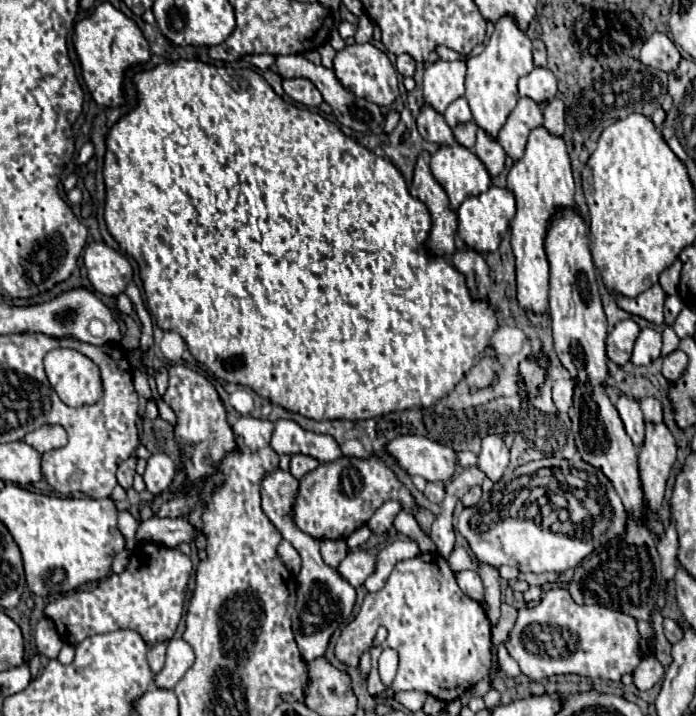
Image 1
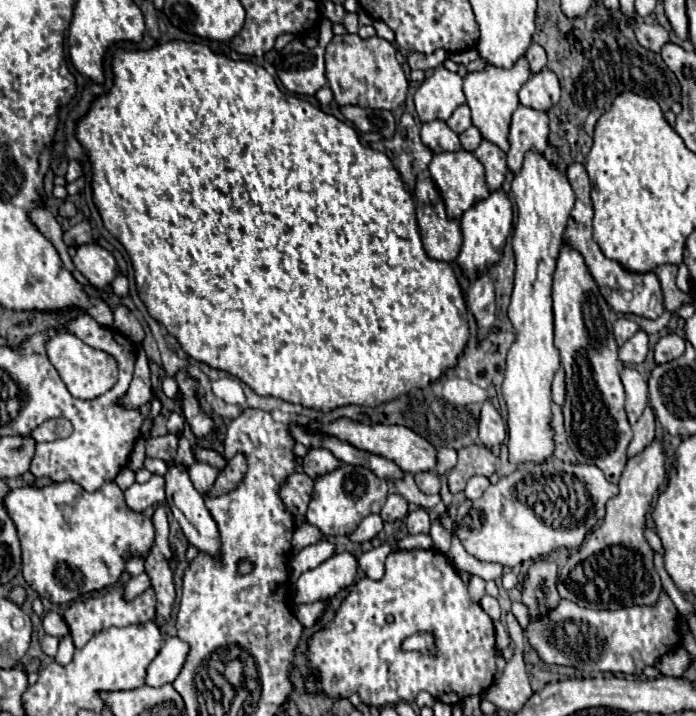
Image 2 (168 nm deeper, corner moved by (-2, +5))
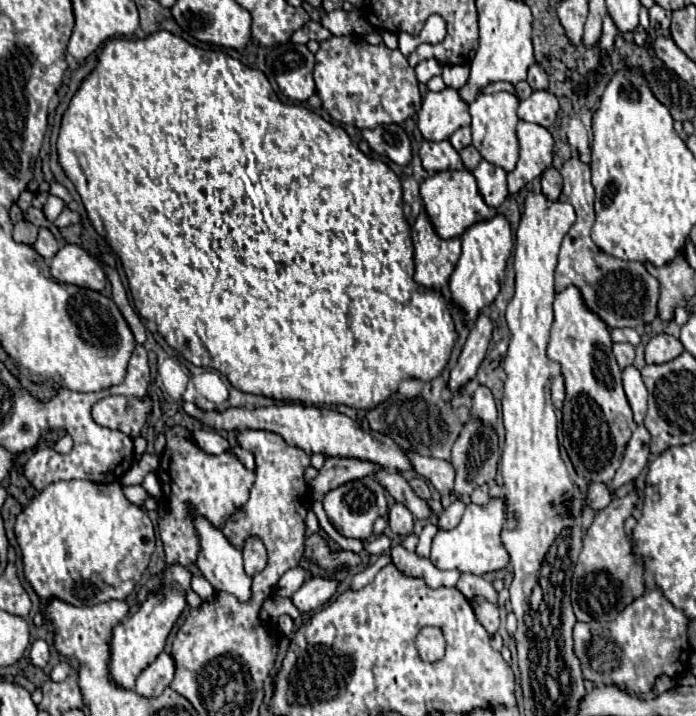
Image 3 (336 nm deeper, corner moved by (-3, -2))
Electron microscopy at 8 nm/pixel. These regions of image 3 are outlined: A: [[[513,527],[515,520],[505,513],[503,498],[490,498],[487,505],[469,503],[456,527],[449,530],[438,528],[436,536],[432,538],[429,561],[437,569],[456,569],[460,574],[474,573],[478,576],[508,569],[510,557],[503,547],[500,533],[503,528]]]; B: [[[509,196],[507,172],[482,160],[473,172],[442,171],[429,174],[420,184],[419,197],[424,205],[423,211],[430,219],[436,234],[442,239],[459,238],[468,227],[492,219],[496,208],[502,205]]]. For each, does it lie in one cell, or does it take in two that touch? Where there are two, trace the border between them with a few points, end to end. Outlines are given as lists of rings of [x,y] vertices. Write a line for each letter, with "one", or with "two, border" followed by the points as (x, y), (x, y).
A: one
B: two, border (472, 172), (471, 174), (474, 177), (479, 195), (489, 206), (495, 209)

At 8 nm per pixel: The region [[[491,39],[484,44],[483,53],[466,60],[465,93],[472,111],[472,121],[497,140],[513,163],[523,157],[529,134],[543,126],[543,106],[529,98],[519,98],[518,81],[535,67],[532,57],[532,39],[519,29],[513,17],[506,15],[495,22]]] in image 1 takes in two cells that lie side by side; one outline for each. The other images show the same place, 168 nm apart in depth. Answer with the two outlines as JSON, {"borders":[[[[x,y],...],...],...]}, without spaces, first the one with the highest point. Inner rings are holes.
{"borders":[[[[506,15],[495,22],[491,39],[484,44],[483,53],[466,60],[465,93],[477,128],[496,140],[509,114],[519,101],[518,81],[535,67],[532,57],[532,39],[519,29],[513,17]]],[[[520,98],[500,129],[496,140],[511,163],[523,157],[531,131],[543,126],[542,108],[529,98]]]]}

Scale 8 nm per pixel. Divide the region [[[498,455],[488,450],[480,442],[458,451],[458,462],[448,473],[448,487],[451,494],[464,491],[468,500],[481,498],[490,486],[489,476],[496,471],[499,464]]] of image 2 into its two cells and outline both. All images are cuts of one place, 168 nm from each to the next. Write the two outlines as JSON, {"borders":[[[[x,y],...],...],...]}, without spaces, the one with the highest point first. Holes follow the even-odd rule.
{"borders":[[[[480,442],[472,444],[458,451],[458,462],[448,473],[448,487],[451,494],[464,491],[467,481],[472,476],[479,475],[489,477],[496,471],[499,464],[498,455],[488,450]]],[[[479,475],[472,476],[472,478],[467,481],[467,485],[465,485],[464,495],[471,501],[481,498],[486,488],[490,486],[489,482],[488,477]]]]}

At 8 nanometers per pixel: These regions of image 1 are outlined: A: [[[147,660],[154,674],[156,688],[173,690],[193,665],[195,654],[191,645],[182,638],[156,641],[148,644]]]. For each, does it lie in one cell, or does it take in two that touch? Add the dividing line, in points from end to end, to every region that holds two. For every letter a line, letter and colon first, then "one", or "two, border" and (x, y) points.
A: two, border (168, 642), (164, 663), (154, 674)

